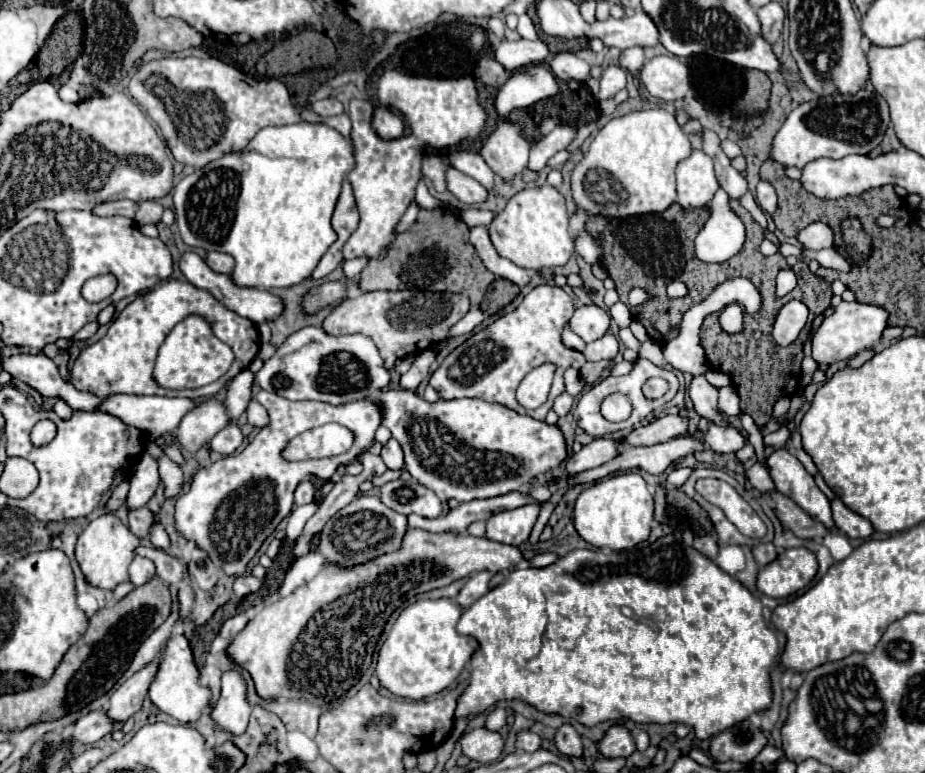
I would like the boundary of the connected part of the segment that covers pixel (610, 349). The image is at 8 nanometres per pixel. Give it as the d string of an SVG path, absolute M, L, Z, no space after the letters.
M605 334L603 338L589 342L583 350L583 356L589 362L597 362L597 360L613 360L617 352L619 352L619 340L613 334Z

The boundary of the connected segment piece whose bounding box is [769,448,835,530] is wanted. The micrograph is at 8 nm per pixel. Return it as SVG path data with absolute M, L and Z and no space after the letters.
M775 448L769 454L769 474L781 494L795 500L813 518L819 518L819 522L823 522L829 530L835 530L827 496L817 488L813 476L787 448Z

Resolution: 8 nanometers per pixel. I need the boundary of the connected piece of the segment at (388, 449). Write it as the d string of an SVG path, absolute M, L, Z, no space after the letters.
M391 438L383 446L383 450L381 450L381 458L387 464L387 468L391 468L391 470L403 468L403 450L401 450L401 444L395 438Z

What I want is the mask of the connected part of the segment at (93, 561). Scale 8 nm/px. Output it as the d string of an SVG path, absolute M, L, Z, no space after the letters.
M103 514L103 516L95 518L79 536L77 548L75 548L75 558L77 558L77 564L79 564L87 584L103 588L103 590L113 590L115 586L129 582L127 568L129 568L131 560L135 558L133 550L139 544L141 544L141 540L135 538L135 534L131 534L131 530L115 514Z

